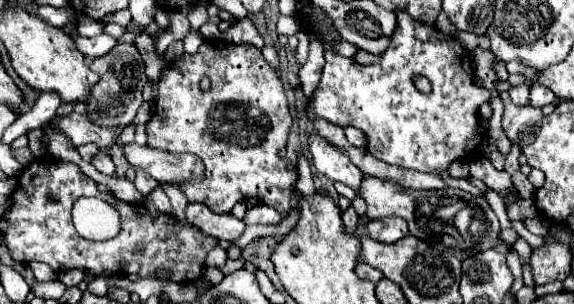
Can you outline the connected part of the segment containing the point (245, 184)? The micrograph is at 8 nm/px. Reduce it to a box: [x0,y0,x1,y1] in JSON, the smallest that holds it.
[147,39,297,213]

